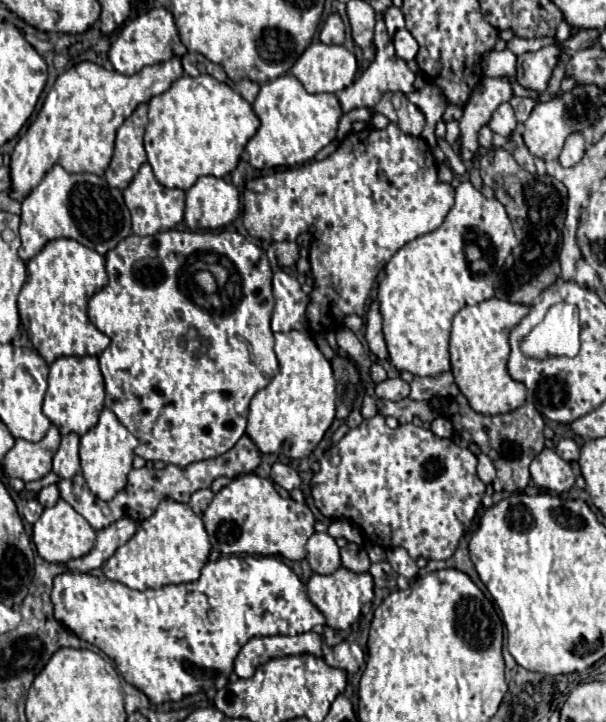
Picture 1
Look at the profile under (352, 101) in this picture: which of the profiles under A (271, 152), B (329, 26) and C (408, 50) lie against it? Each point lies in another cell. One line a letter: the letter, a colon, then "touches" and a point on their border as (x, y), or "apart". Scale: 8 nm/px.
A: touches (339, 103)
B: apart
C: touches (396, 53)

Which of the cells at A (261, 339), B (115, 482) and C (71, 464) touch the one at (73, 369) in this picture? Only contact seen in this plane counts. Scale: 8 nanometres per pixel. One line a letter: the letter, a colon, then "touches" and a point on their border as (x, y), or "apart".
A: touches (103, 380)
B: touches (95, 424)
C: touches (71, 432)

